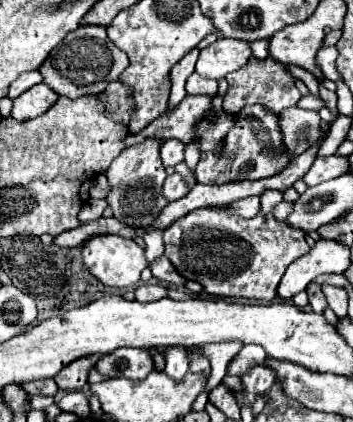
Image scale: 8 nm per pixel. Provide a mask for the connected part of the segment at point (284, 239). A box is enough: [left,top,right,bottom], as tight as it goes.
[163,205,309,303]

